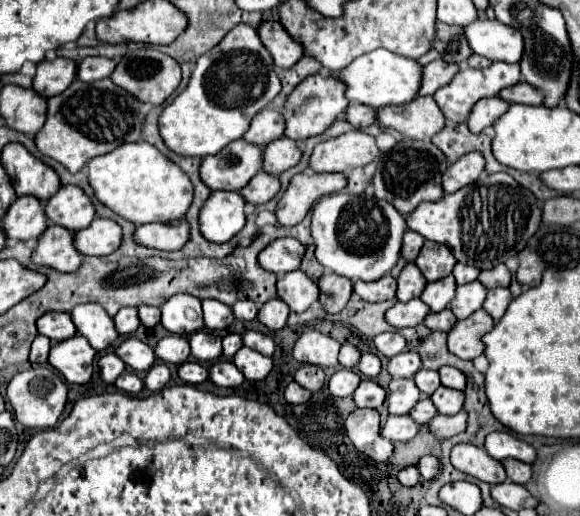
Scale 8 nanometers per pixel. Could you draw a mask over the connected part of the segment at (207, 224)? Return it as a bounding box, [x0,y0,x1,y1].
[199,192,245,242]

